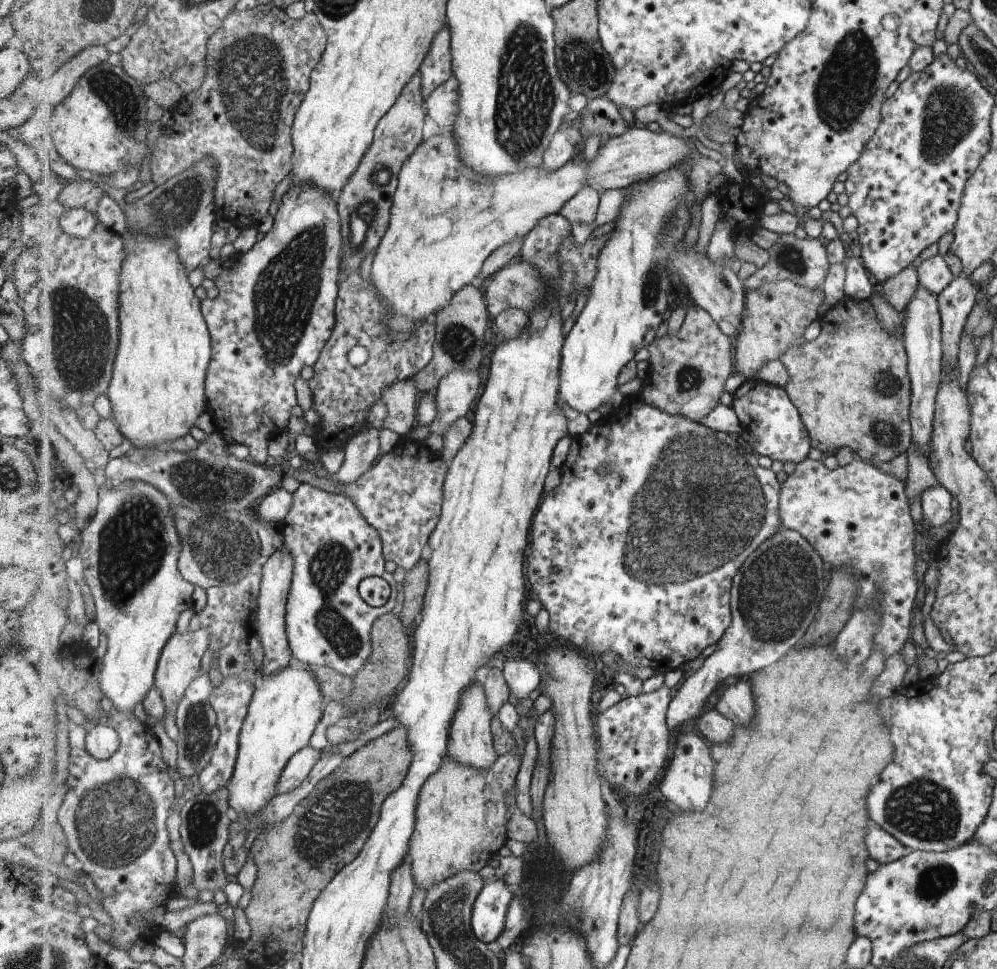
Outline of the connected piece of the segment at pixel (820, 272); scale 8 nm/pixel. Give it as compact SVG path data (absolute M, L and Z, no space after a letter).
M800 231L794 233L779 234L775 244L769 250L769 261L753 273L751 278L747 277L747 290L757 290L760 284L767 282L779 282L785 279L793 280L797 284L807 288L820 289L825 286L825 281L830 269L827 243L823 239L811 238Z

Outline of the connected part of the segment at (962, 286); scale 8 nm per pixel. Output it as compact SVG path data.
M969 274L955 276L937 295L937 308L941 318L941 360L947 370L956 366L958 342L965 319L980 295L975 282L969 282Z

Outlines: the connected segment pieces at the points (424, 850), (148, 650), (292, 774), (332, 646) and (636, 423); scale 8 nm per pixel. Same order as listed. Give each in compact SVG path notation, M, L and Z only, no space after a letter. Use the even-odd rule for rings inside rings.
M514 749L509 754L498 755L495 764L488 769L473 768L445 758L441 768L425 782L417 800L416 831L411 839L409 852L417 886L428 892L435 884L459 872L479 872L501 850L503 834L495 824L489 822L489 818L493 820L493 814L503 812L503 820L509 826L511 812L505 802L507 794L518 781L523 758Z
M127 480L127 482L115 485L105 483L100 487L100 501L95 516L89 521L85 530L81 531L83 544L81 544L79 554L84 562L83 575L85 585L91 592L95 602L95 622L100 627L100 632L106 635L108 646L103 657L103 672L101 672L99 678L100 688L102 690L101 695L109 699L113 707L119 708L121 712L129 712L129 714L135 712L135 708L139 706L139 702L143 703L148 692L155 687L160 656L161 653L164 652L167 643L173 638L173 634L176 632L175 628L177 626L177 620L179 620L179 614L183 614L185 610L193 608L193 590L195 590L195 585L191 584L180 571L181 536L180 533L177 532L177 514L173 512L172 502L173 501L163 491L153 486L153 484L149 484L149 482L143 482L143 480Z
M308 746L293 756L288 767L281 774L280 783L277 786L277 797L297 790L307 780L321 758L321 751Z
M300 484L293 493L293 508L284 518L282 524L284 544L295 558L294 577L288 598L286 624L288 639L294 656L309 666L329 667L345 676L356 678L363 670L373 652L372 628L377 619L390 613L401 599L397 590L395 573L385 570L384 544L379 531L375 530L345 495L326 492L315 485ZM369 577L385 578L393 592L389 602L380 607L371 606L363 600L360 584Z
M641 390L635 391L632 394L626 395L623 398L627 400L629 409L631 410L628 414L627 420L625 422L614 422L601 420L597 423L591 424L590 428L584 434L576 436L571 439L571 446L569 448L566 460L561 464L559 472L561 473L561 482L547 494L544 495L544 499L540 503L540 507L536 512L533 519L532 530L530 531L530 553L529 553L529 578L530 586L532 591L537 594L538 598L545 609L549 612L549 632L553 637L556 637L559 641L561 638L565 642L571 642L573 646L581 648L581 650L589 650L595 654L605 654L605 652L614 651L617 653L622 660L629 664L629 666L649 666L649 668L655 668L659 672L666 673L669 672L669 666L673 668L679 667L682 664L689 663L695 658L699 658L705 648L709 646L716 646L721 639L724 638L725 632L732 624L732 588L734 585L734 579L737 573L744 566L745 560L747 560L753 552L757 550L766 540L773 538L776 534L781 533L782 529L785 529L783 522L781 522L780 515L780 492L781 483L777 480L777 474L773 472L770 468L765 468L761 464L761 455L750 446L750 443L746 443L745 440L739 438L737 434L729 434L727 432L721 432L705 426L701 421L697 422L687 416L679 414L671 414L671 412L665 412L651 404L644 402L642 398ZM657 652L663 652L665 658L657 660Z

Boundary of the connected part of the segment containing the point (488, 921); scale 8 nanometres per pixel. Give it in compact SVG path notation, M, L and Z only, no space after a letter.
M497 879L481 891L472 910L472 927L482 941L494 945L505 930L513 889Z

